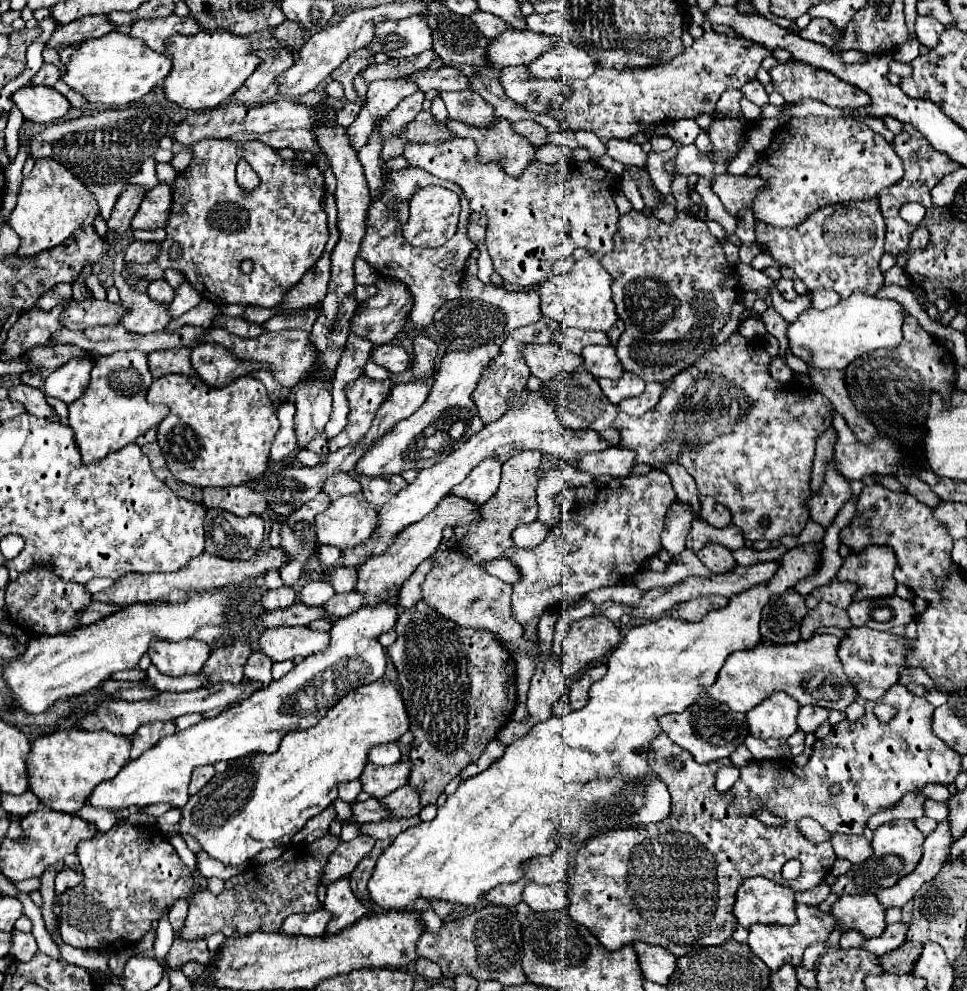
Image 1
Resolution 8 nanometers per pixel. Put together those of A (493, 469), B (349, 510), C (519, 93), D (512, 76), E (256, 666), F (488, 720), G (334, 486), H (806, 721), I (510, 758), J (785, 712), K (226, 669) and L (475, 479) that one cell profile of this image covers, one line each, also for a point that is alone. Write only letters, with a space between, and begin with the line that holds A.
A L
B
C D
E
F
G
H
I
J
K

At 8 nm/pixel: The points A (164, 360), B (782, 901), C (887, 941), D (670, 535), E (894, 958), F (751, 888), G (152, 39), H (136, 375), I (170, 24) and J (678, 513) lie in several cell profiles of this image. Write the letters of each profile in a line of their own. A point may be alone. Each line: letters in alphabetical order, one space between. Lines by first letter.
A
B F
C
D J
E
G I
H

